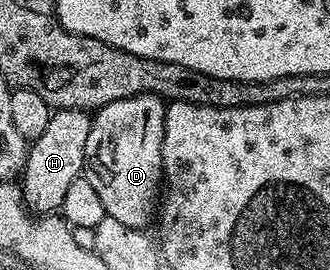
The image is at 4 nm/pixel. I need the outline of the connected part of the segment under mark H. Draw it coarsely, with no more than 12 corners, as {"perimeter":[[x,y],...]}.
{"perimeter":[[59,108],[28,145],[25,207],[53,214],[85,170],[91,116]]}

